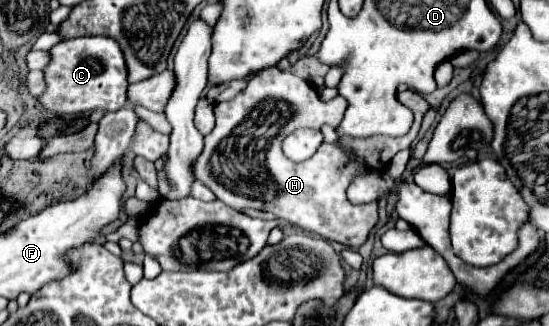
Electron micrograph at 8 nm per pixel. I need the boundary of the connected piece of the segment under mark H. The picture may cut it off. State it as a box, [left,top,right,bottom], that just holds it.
[192,68,430,248]

